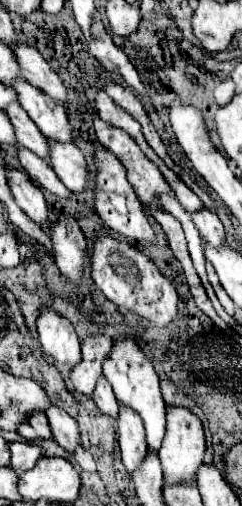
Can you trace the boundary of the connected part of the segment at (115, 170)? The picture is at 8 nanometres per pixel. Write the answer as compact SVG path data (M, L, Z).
M99 146L95 150L93 162L95 162L95 168L97 168L97 180L95 180L93 196L95 196L95 212L99 214L99 218L111 230L125 236L129 242L151 242L153 236L155 236L153 228L147 220L147 214L145 214L141 200L137 198L133 186L127 182L127 172L121 166L121 162L117 160L117 156L113 152L109 152L107 148Z

